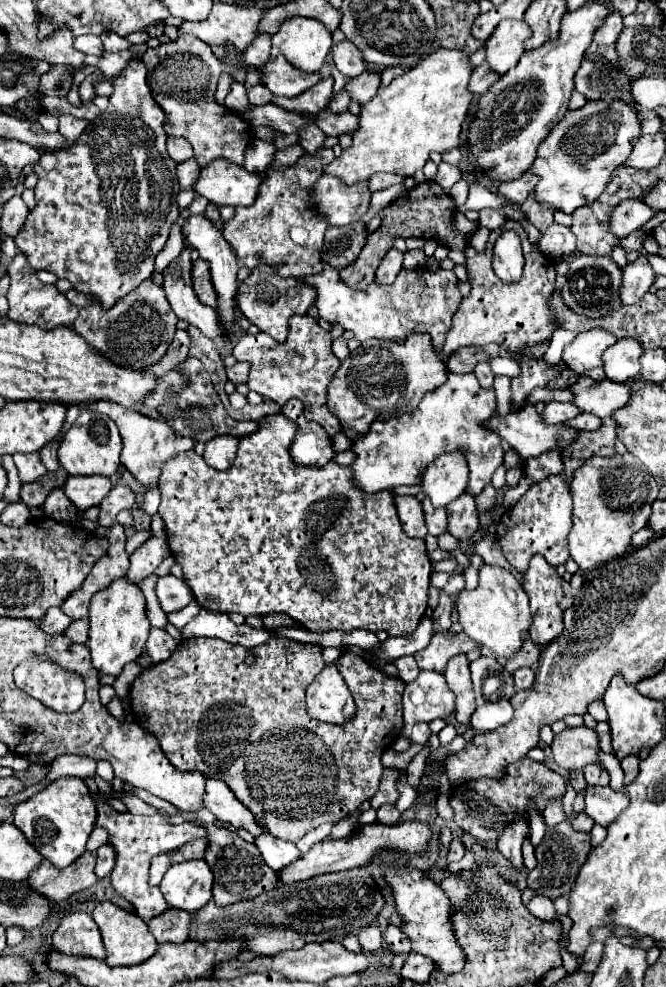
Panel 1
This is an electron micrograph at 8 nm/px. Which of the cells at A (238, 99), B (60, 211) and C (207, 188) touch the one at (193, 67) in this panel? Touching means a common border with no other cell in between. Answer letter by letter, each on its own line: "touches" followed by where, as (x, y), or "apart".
A: touches (233, 111)
B: touches (154, 98)
C: touches (223, 158)

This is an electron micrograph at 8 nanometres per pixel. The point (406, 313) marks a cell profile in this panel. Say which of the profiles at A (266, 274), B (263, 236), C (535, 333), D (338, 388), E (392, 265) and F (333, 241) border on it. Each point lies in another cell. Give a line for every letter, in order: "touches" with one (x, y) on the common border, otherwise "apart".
A: touches (309, 286)
B: touches (312, 274)
C: touches (450, 324)
D: touches (405, 337)
E: touches (389, 283)
F: touches (331, 266)

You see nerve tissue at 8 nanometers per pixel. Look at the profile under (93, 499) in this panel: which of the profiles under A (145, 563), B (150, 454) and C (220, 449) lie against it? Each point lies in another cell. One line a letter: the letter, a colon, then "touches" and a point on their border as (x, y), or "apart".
A: apart
B: apart
C: apart

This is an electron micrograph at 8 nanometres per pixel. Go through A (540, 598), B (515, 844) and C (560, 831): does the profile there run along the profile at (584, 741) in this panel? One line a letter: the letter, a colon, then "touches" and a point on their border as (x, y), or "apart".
A: apart
B: apart
C: apart

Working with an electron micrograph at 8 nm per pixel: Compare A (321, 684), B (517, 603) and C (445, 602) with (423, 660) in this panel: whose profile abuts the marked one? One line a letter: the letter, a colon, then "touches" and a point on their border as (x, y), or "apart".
A: apart
B: touches (474, 640)
C: touches (442, 631)

